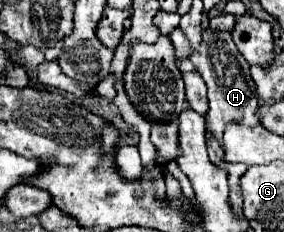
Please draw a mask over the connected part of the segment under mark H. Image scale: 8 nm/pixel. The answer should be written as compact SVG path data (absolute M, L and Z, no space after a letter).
M203 31L203 41L199 49L191 47L189 55L191 63L197 67L201 73L205 85L207 85L207 97L209 97L209 111L205 115L207 119L207 129L221 141L225 123L235 121L235 123L247 123L247 125L257 125L255 109L259 107L257 103L257 87L249 75L249 65L245 63L243 55L235 47L231 33L229 31Z

